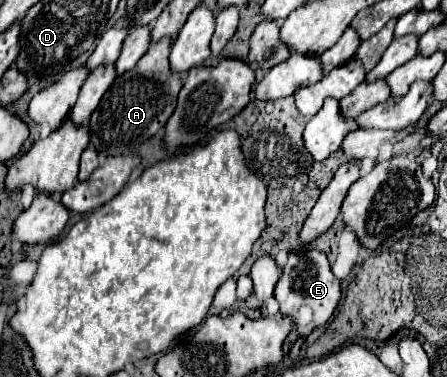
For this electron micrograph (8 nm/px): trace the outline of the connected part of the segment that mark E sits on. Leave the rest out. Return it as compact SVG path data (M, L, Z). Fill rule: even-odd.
M316 250L290 252L284 274L276 284L274 298L280 304L280 312L284 316L292 318L300 336L308 336L314 328L324 326L332 318L332 314L340 302L340 296L342 296L340 280L332 274L326 254L316 252Z

